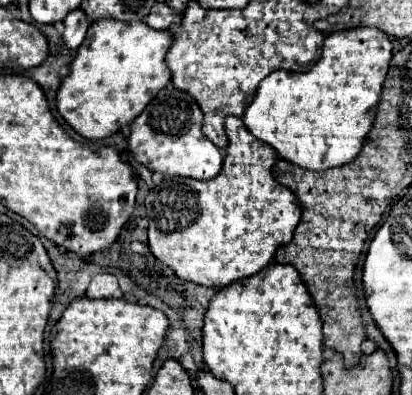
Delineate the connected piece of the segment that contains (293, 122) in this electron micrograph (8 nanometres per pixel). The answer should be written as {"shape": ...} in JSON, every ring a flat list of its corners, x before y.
{"shape":[[357,26,331,32,321,60,309,72,275,70,261,80,243,122,253,136,273,146,291,164,329,170,357,158,375,122,393,44,379,28]]}

